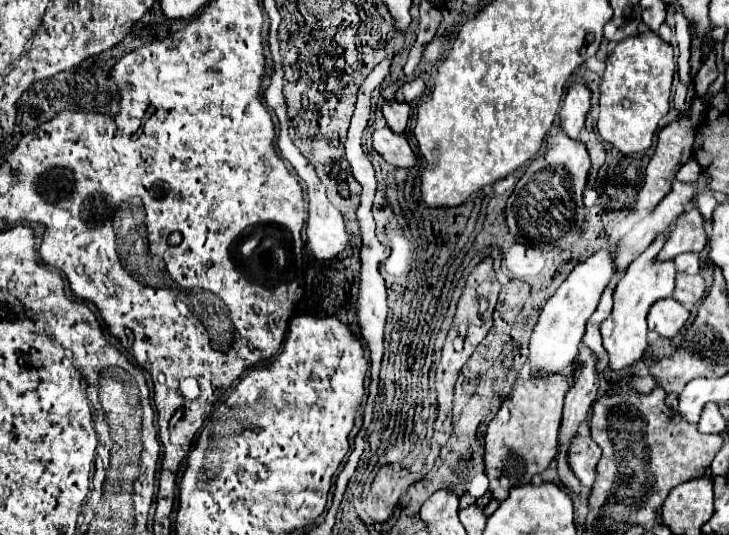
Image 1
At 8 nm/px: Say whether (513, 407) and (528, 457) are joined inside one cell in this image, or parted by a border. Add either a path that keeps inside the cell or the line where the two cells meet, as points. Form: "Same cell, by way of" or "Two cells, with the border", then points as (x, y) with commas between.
Same cell, by way of (528, 432)

